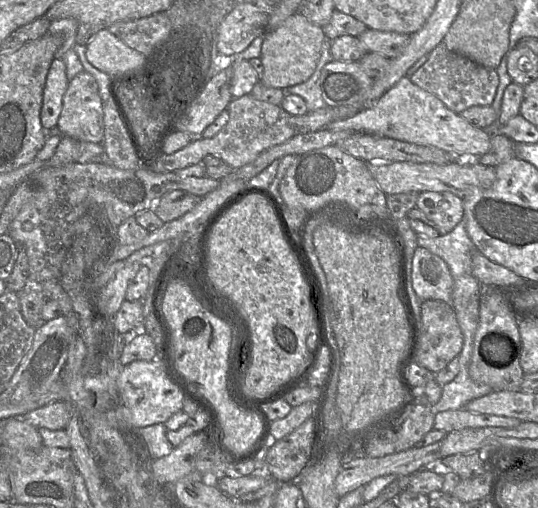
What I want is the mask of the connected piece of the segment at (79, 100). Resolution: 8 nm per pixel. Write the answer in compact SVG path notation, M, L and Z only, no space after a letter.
M87 71L69 81L57 127L64 136L103 143L103 99L95 78Z

